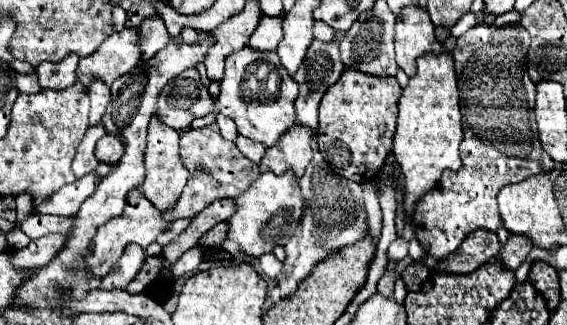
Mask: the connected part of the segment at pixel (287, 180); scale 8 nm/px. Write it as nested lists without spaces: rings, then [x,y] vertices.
[[[271,171],[261,173],[253,185],[249,185],[249,189],[235,199],[235,209],[237,211],[227,219],[227,239],[235,241],[247,257],[255,259],[263,253],[271,253],[275,245],[283,247],[291,237],[291,231],[299,225],[303,213],[303,197],[295,183],[293,171],[279,177]]]

